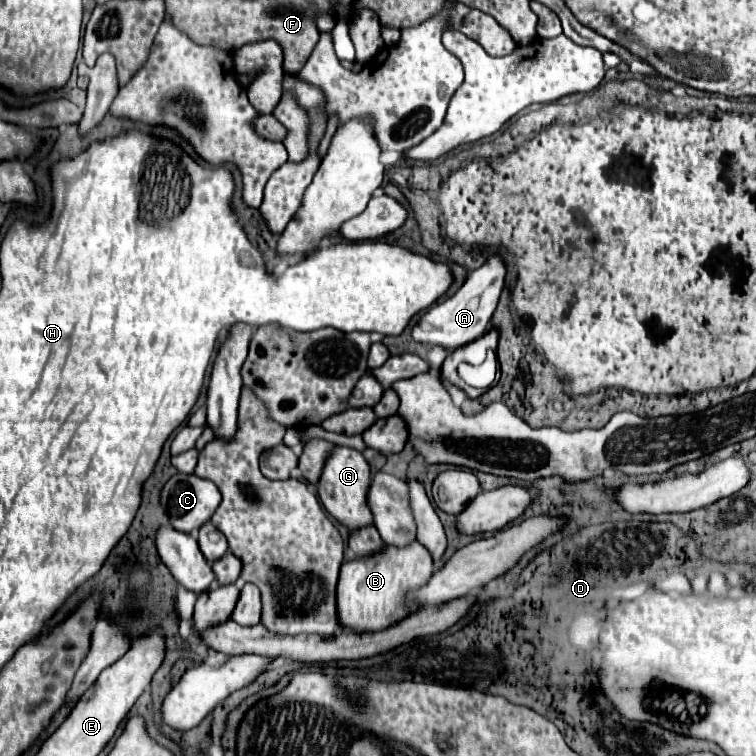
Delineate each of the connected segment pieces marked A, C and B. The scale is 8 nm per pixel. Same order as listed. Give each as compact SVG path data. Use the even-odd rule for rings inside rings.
M489 255L479 269L469 273L467 281L453 297L449 297L445 303L435 303L421 315L419 323L413 327L413 339L423 345L441 345L449 351L455 351L457 347L481 337L491 325L491 317L497 309L499 295L505 287L505 275L505 261L499 255Z
M177 473L173 475L161 489L161 507L165 509L169 517L169 525L181 533L197 533L197 529L211 519L215 509L221 503L221 493L215 483L201 479L197 475L185 475Z
M419 541L407 547L387 545L383 553L343 563L337 583L339 625L355 633L375 633L417 613L419 607L411 603L411 593L423 587L431 579L433 571L433 559Z

